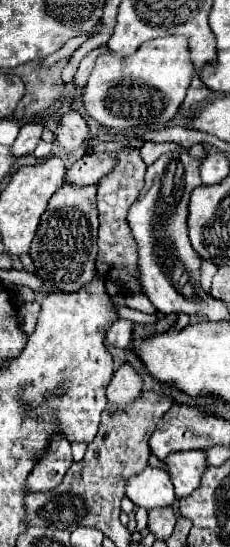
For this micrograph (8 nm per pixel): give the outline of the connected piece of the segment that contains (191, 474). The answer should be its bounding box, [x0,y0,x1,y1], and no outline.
[167,450,207,498]

